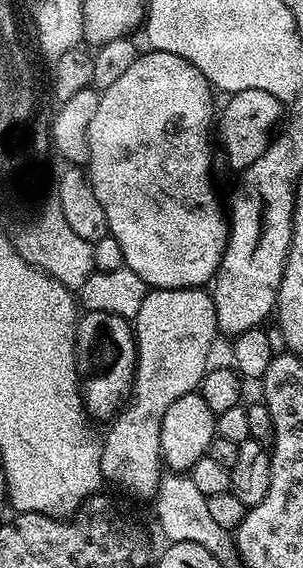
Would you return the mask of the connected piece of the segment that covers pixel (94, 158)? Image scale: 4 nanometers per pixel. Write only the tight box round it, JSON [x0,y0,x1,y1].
[88,50,228,289]

